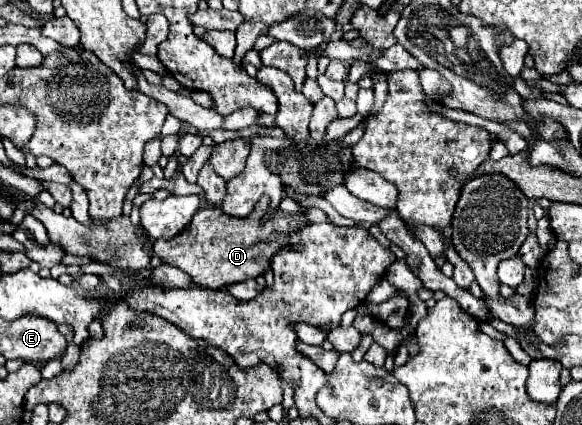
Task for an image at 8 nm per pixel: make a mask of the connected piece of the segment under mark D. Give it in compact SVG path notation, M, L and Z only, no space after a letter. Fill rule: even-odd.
M261 198L255 206L255 210L247 216L247 218L239 218L239 216L229 216L225 214L221 208L203 208L199 210L193 220L187 224L187 230L179 232L175 238L171 240L157 240L153 244L153 250L159 258L163 258L165 264L177 266L183 272L187 272L195 284L205 286L205 288L223 288L231 282L241 282L247 278L257 278L259 274L263 274L269 268L269 256L279 250L279 246L285 244L299 244L299 238L295 234L295 230L299 230L299 226L305 222L305 216L285 216L279 210L275 212L275 218L271 222L267 222L265 226L259 224L259 218L267 212L267 198Z

